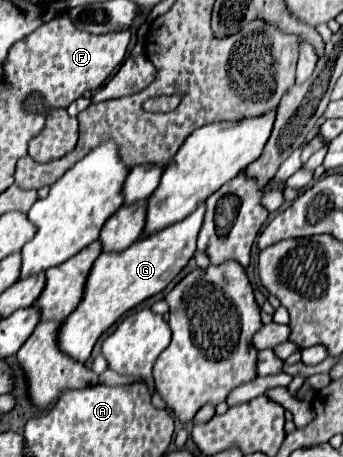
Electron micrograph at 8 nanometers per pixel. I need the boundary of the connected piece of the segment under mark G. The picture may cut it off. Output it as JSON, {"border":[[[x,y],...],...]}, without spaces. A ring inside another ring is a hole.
{"border":[[[198,204],[198,208],[186,216],[184,220],[152,234],[146,238],[136,240],[132,246],[128,246],[122,252],[102,252],[84,286],[84,296],[76,310],[66,316],[60,322],[58,328],[58,348],[70,356],[72,360],[86,362],[90,358],[90,352],[96,344],[96,340],[130,308],[140,304],[142,300],[162,292],[172,278],[188,264],[188,260],[194,256],[196,250],[196,236],[200,230],[204,218],[204,204]]]}

